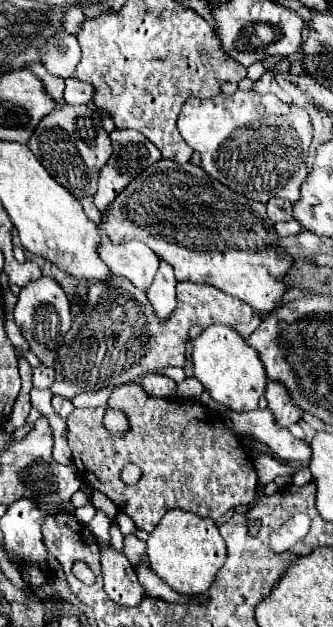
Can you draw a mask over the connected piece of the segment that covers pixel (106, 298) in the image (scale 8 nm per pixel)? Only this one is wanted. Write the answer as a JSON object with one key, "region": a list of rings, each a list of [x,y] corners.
{"region":[[[111,276],[105,284],[93,290],[93,302],[87,298],[85,308],[75,316],[69,332],[65,334],[65,344],[59,348],[57,362],[53,366],[55,382],[49,390],[51,394],[61,394],[71,400],[81,392],[139,382],[143,376],[169,366],[183,368],[189,328],[195,324],[201,328],[211,324],[229,324],[247,338],[261,324],[261,316],[253,314],[253,310],[249,310],[249,306],[239,298],[213,286],[179,282],[177,308],[169,320],[161,322],[153,312],[145,290],[139,290],[123,276]]]}

